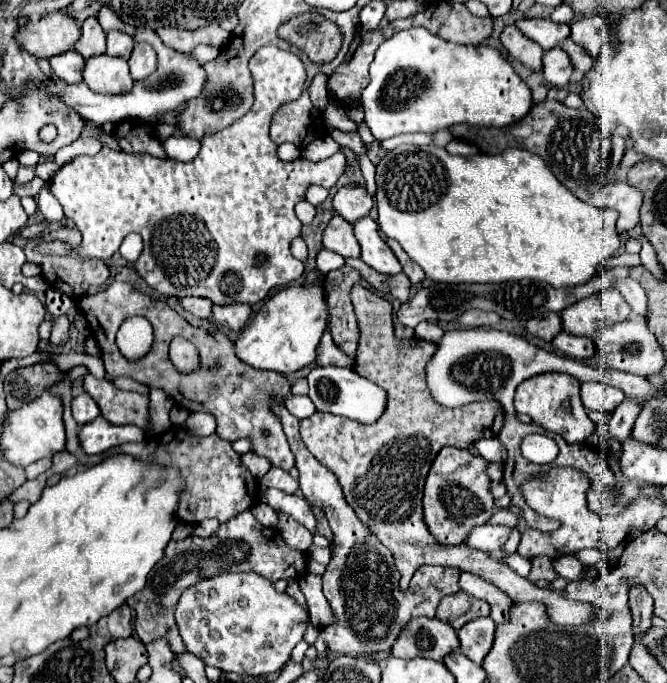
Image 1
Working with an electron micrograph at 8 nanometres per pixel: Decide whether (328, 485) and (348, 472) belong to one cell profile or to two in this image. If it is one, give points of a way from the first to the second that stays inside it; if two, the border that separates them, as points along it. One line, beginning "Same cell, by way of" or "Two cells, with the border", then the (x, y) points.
Two cells, with the border (302, 438), (302, 441), (308, 446), (310, 453), (336, 475), (348, 505), (352, 507), (356, 517), (366, 526)

